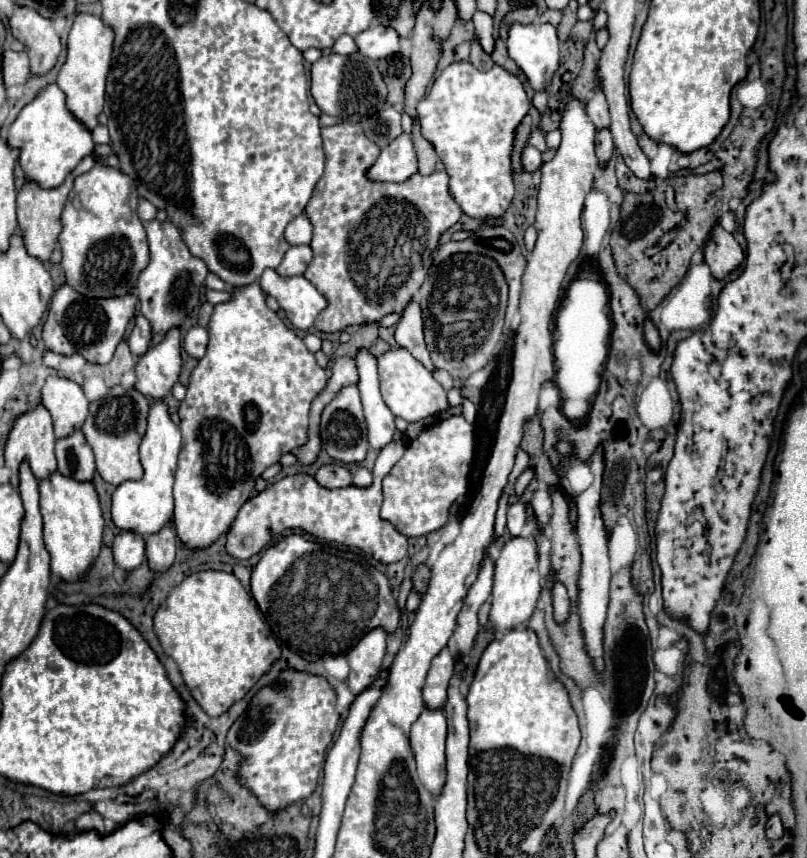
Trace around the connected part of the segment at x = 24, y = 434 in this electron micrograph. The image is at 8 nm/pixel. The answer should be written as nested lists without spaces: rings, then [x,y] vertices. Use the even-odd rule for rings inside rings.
[[[37,406],[35,410],[19,416],[15,420],[15,426],[13,426],[11,434],[9,434],[9,440],[7,440],[7,446],[5,446],[5,464],[11,470],[13,488],[19,488],[19,468],[21,468],[23,462],[27,462],[31,466],[31,472],[35,474],[37,480],[45,480],[45,476],[51,476],[57,470],[53,424],[51,424],[49,412],[43,406]]]

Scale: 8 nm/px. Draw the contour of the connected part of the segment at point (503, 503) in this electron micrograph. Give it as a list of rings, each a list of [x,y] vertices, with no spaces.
[[[505,488],[505,494],[499,500],[499,510],[497,510],[497,518],[495,518],[495,538],[499,538],[505,532],[505,520],[507,520],[507,498],[509,498],[509,488]]]

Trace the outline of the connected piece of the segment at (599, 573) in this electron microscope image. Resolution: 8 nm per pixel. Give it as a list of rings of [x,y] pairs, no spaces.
[[[599,444],[597,452],[593,452],[589,460],[591,474],[595,476],[593,484],[577,496],[577,536],[581,546],[581,578],[579,578],[579,616],[581,616],[581,628],[585,632],[585,648],[589,656],[593,658],[597,670],[603,668],[603,622],[607,614],[607,602],[609,602],[609,580],[611,580],[611,568],[609,568],[609,538],[605,532],[605,522],[601,520],[601,480],[605,472],[605,450]]]

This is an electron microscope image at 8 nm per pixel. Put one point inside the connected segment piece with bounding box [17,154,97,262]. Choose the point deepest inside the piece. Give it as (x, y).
(38, 210)

